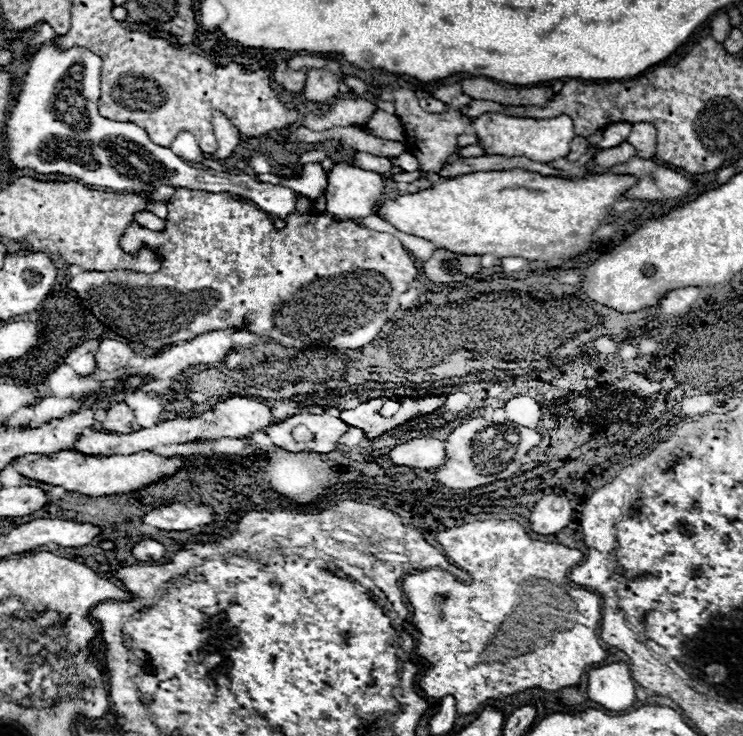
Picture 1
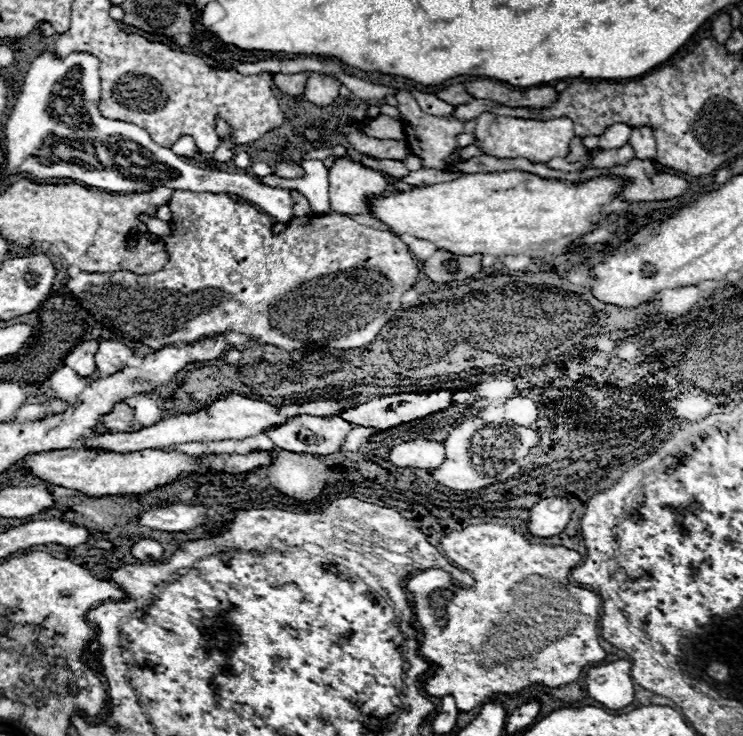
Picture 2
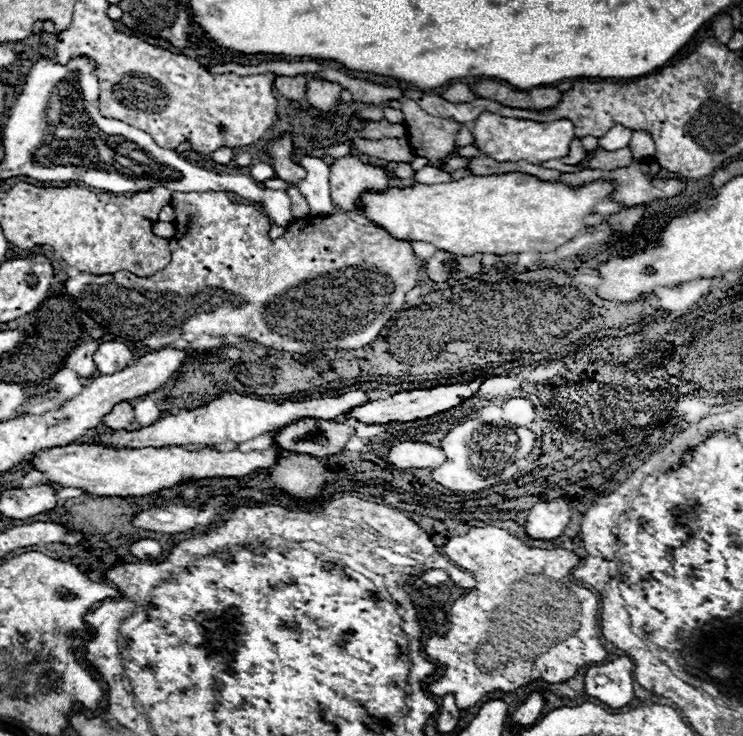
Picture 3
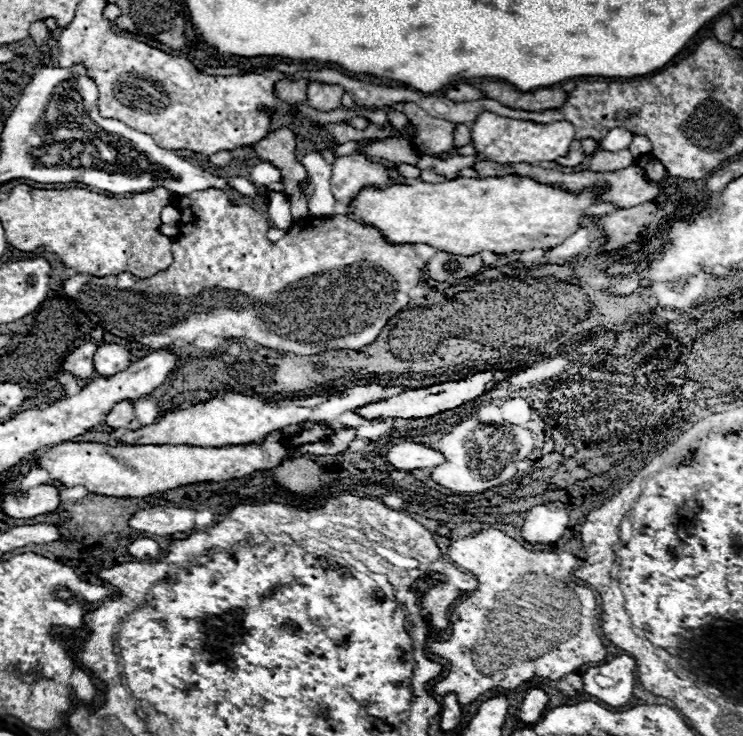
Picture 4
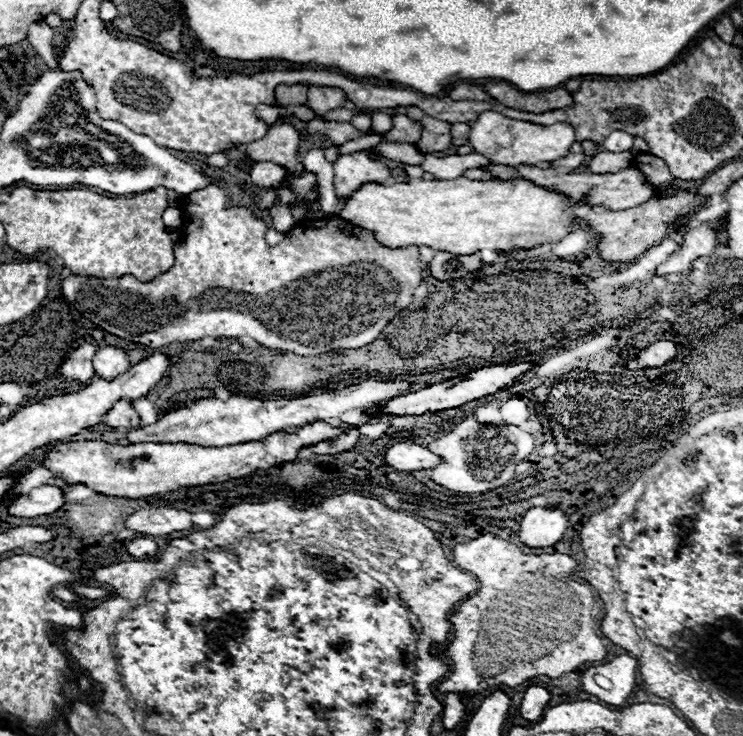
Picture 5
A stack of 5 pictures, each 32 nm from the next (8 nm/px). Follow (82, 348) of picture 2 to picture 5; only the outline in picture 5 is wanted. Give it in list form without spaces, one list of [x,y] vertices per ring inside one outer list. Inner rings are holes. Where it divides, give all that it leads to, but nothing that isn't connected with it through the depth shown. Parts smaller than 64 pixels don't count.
[[[82,344],[78,346],[76,350],[72,350],[62,366],[60,366],[60,372],[70,378],[70,380],[76,380],[76,382],[86,382],[90,378],[94,378],[94,366],[92,366],[92,358],[96,354],[96,346],[94,344]]]

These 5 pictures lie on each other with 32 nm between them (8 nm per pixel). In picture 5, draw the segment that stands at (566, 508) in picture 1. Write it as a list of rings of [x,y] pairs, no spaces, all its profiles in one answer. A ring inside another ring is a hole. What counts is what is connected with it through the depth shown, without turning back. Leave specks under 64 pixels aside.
[[[558,506],[530,508],[520,522],[520,540],[530,548],[554,546],[562,540],[568,516]]]

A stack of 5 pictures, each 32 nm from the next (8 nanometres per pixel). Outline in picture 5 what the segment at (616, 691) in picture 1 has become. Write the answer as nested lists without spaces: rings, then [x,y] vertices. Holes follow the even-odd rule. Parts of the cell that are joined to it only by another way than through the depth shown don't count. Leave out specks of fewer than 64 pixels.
[[[616,656],[612,662],[608,664],[602,664],[602,666],[594,666],[594,668],[588,668],[584,674],[582,674],[582,686],[588,694],[604,700],[606,704],[612,704],[612,706],[622,706],[632,690],[634,690],[634,682],[636,682],[636,668],[638,668],[638,662],[632,658],[632,656]],[[600,674],[604,678],[608,678],[612,682],[610,688],[602,688],[596,684],[594,676]]]

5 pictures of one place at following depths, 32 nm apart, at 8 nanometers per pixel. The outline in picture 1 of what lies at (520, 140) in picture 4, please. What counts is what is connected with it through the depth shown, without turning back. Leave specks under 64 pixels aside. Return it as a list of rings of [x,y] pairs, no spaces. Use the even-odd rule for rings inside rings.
[[[486,112],[474,122],[474,130],[478,136],[478,144],[484,148],[486,154],[526,156],[534,162],[552,162],[556,158],[566,158],[570,152],[570,142],[576,136],[572,118],[566,114],[548,120],[536,120],[536,118],[510,118]],[[528,122],[550,122],[550,124],[528,124]]]

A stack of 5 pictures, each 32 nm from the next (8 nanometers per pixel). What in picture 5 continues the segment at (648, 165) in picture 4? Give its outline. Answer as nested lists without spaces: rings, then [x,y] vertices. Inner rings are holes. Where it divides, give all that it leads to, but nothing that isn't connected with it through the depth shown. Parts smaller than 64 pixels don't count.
[[[636,154],[632,160],[632,166],[642,170],[646,182],[652,182],[652,186],[658,188],[660,192],[672,184],[672,176],[670,176],[666,164],[652,154]]]

